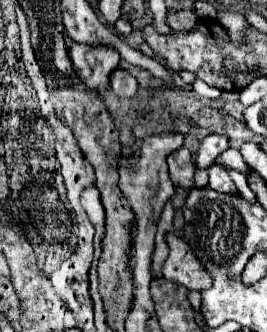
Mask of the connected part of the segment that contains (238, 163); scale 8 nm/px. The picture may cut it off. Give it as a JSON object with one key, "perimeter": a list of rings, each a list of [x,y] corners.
{"perimeter":[[[230,147],[230,149],[226,149],[226,151],[220,155],[218,163],[224,163],[226,167],[236,169],[236,171],[240,171],[242,175],[248,175],[248,173],[250,173],[250,167],[244,163],[244,159],[242,159],[240,151],[238,151],[238,149],[232,149],[232,147]]]}

